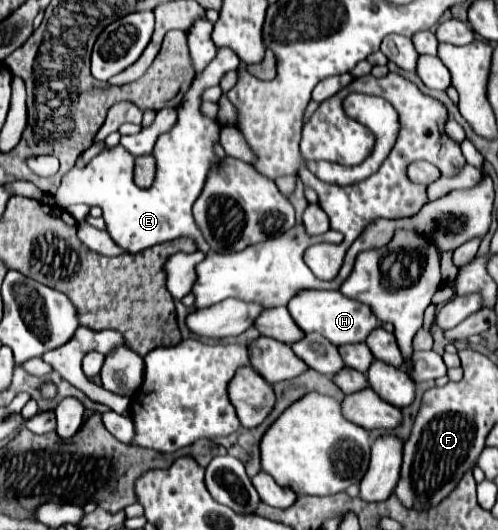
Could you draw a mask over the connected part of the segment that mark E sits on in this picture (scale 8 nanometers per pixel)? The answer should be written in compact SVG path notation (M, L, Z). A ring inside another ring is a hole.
M217 49L215 59L205 67L203 73L193 79L183 103L177 107L179 119L175 127L169 133L159 135L153 147L155 179L149 189L139 189L133 181L135 155L131 155L123 145L115 145L109 149L105 147L89 161L85 169L71 169L63 177L61 187L55 193L57 205L63 209L77 203L85 203L89 207L99 205L103 209L105 227L111 239L127 253L139 253L147 247L179 237L191 237L197 243L197 249L207 253L209 245L193 221L191 207L205 185L209 167L217 163L213 143L219 141L219 123L199 111L201 93L205 87L219 85L223 73L237 69L239 63L240 59L233 53L233 49Z

